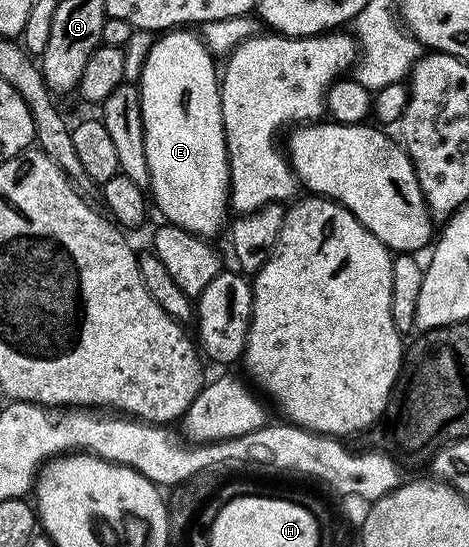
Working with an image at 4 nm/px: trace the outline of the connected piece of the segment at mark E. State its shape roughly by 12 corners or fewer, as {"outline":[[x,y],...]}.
{"outline":[[163,32],[136,81],[149,192],[217,238],[230,156],[215,54]]}

